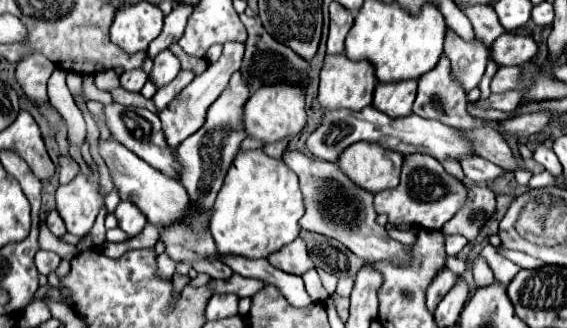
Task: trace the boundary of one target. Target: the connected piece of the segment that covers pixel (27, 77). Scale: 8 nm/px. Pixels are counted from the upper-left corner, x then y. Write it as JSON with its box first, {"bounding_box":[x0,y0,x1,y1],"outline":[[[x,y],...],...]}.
{"bounding_box":[16,51,56,103],"outline":[[[34,51],[18,61],[16,79],[30,99],[44,99],[44,103],[46,103],[48,101],[46,81],[54,69],[56,69],[56,65],[48,57]]]}

